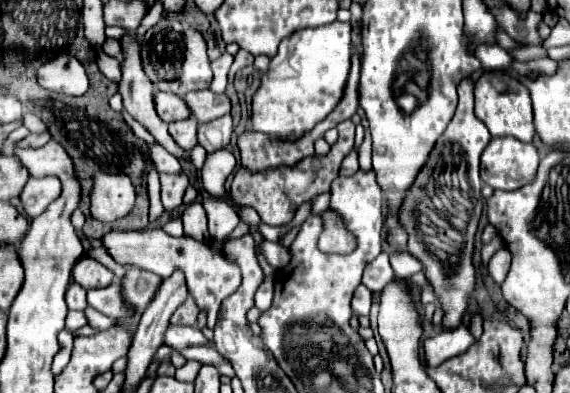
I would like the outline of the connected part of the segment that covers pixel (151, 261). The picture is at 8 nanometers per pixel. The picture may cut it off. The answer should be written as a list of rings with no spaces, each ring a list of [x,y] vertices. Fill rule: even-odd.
[[[145,228],[135,232],[119,232],[111,230],[105,236],[101,236],[101,244],[107,250],[107,254],[121,266],[137,266],[141,270],[149,270],[153,274],[159,274],[161,278],[167,278],[175,268],[181,268],[187,278],[189,294],[195,298],[201,310],[207,310],[207,326],[213,330],[217,324],[217,312],[221,302],[233,294],[241,282],[241,274],[235,264],[223,258],[221,252],[211,248],[211,242],[197,242],[189,236],[173,238],[165,234],[161,228]]]

